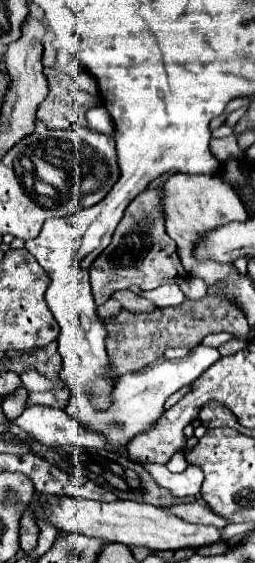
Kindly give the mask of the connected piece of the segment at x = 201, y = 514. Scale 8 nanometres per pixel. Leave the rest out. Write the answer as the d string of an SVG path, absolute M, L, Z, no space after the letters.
M203 498L195 500L191 504L171 506L171 512L177 514L179 518L183 518L185 522L191 522L191 524L211 524L215 528L223 528L229 524L229 520L225 520L223 516L217 516Z

